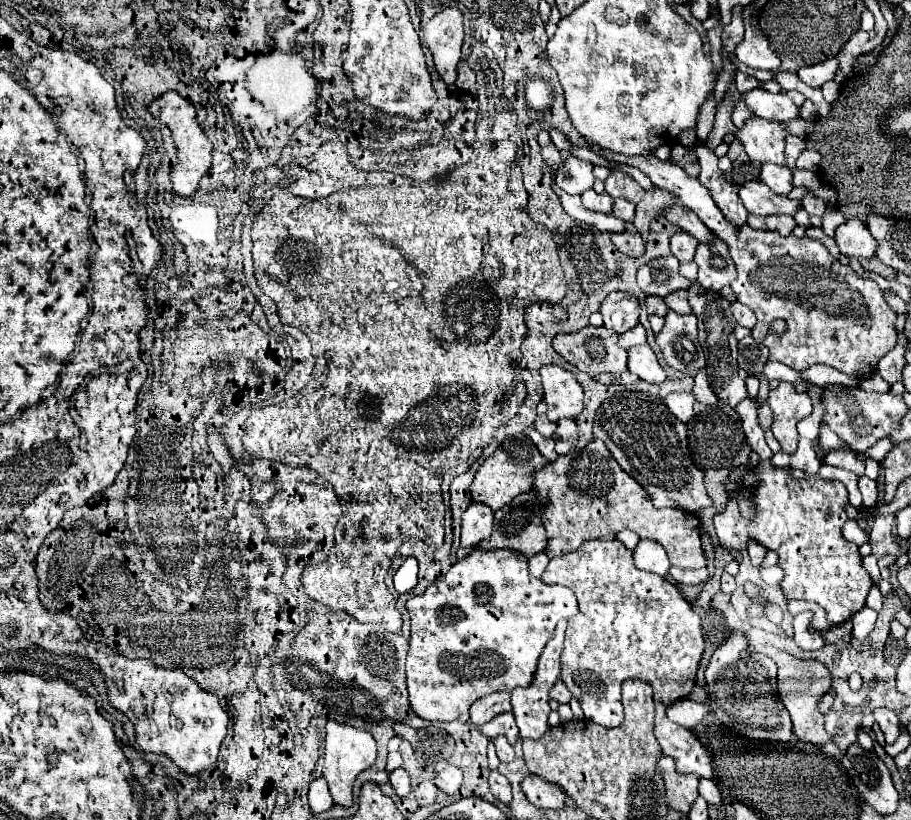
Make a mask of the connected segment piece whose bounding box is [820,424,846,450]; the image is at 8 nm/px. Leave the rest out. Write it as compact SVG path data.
M820 424L820 444L822 448L832 448L832 450L842 450L846 446L842 446L842 440L838 440L838 436L834 436L834 432L830 432L830 428Z

